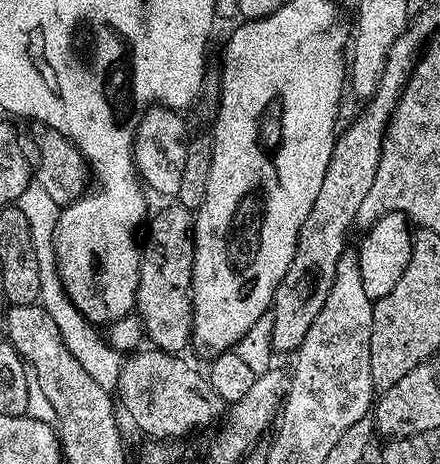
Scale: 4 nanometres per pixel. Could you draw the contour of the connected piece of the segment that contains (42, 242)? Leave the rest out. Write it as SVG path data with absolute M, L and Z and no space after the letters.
M32 181L27 189L19 196L16 207L22 210L27 222L30 224L30 238L34 242L35 257L38 261L39 278L39 304L54 319L62 335L63 344L74 355L84 370L103 389L109 392L115 391L118 387L119 373L124 361L123 353L114 350L107 341L100 335L97 336L97 329L88 323L84 315L74 307L62 286L60 271L57 270L56 256L56 228L57 220L60 217L62 208L51 199L50 195L37 182Z

